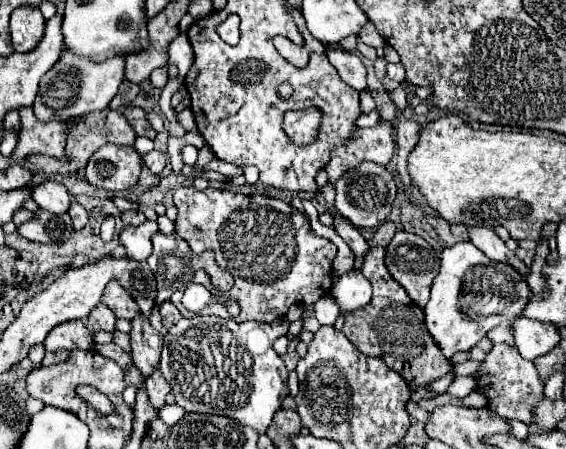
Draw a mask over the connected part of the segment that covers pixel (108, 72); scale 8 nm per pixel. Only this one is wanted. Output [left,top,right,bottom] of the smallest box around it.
[33,52,125,122]

